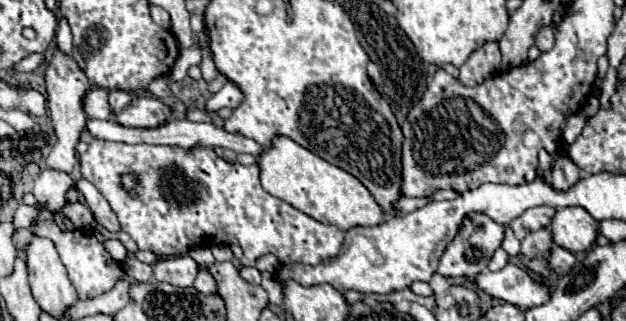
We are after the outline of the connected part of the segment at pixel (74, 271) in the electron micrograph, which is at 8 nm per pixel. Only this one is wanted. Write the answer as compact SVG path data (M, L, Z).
M35 202L35 208L39 212L31 224L31 230L33 230L33 234L49 238L55 244L55 248L61 256L61 262L67 268L69 280L73 282L81 300L89 300L89 298L95 298L95 296L111 290L115 286L115 282L125 276L121 262L117 262L109 256L109 252L103 248L103 244L95 238L95 234L91 230L61 230L53 220L53 212L45 204Z

